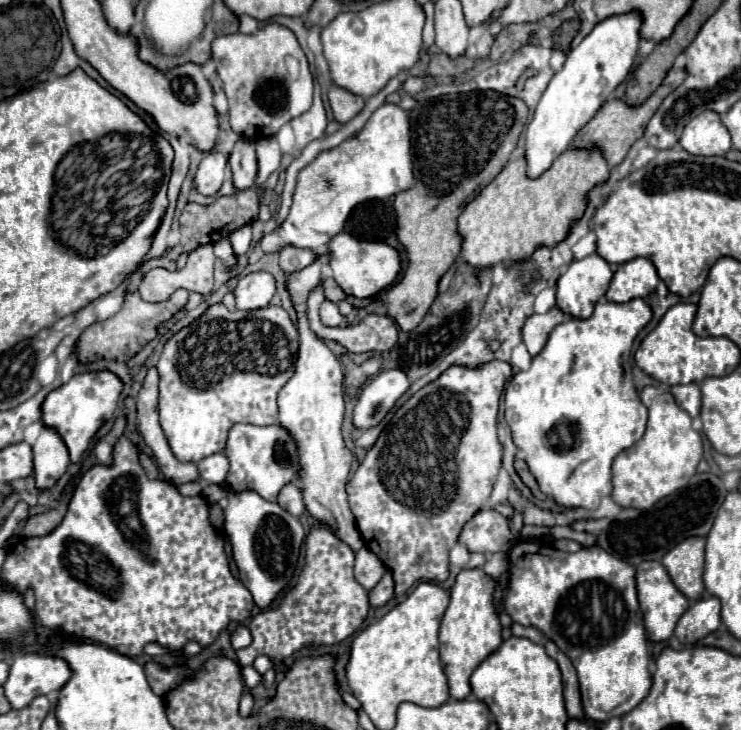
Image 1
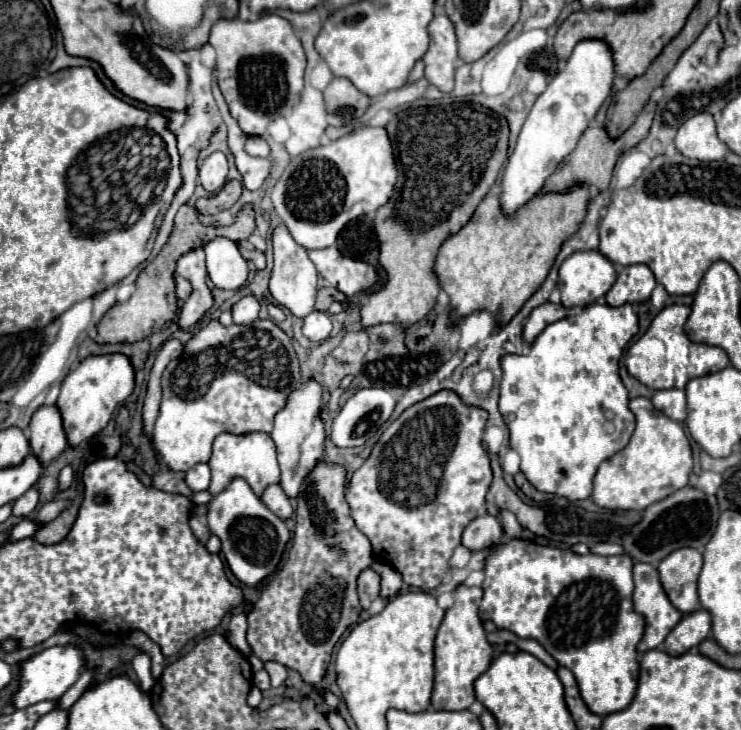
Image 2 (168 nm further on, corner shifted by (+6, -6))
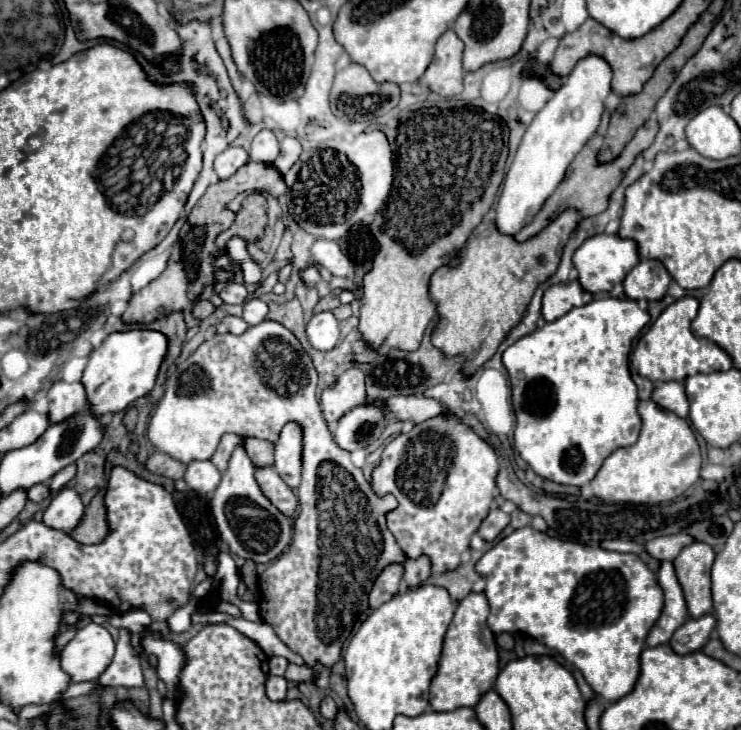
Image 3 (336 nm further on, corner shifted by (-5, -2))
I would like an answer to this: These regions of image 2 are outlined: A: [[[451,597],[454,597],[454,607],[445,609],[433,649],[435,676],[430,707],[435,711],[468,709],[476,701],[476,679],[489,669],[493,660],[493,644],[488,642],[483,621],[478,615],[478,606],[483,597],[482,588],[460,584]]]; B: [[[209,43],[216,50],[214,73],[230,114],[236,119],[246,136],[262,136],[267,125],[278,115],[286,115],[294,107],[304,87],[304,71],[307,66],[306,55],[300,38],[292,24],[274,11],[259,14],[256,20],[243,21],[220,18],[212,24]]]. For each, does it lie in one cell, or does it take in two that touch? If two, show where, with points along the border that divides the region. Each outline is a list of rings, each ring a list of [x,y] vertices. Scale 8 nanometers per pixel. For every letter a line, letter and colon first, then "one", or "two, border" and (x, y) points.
A: one
B: one

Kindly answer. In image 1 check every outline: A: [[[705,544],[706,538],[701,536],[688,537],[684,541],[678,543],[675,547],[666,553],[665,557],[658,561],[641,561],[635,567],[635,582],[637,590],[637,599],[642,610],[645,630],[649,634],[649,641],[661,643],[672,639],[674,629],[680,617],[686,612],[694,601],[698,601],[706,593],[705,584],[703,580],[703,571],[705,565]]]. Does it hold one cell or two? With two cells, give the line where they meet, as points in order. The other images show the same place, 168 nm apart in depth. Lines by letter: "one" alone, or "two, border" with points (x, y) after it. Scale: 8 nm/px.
A: two, border (661, 561), (673, 584), (692, 602)

